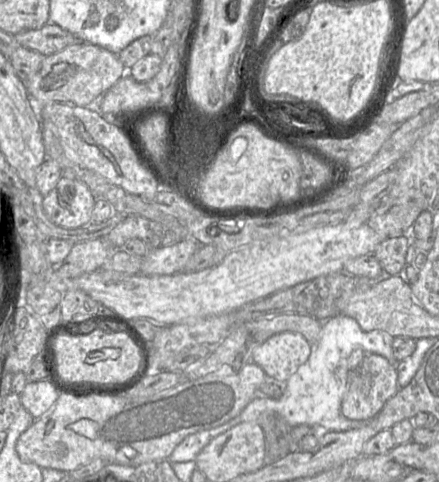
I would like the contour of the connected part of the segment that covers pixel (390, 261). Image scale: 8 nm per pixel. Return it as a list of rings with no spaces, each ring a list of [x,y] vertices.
[[[408,235],[383,240],[376,247],[373,255],[379,261],[385,276],[399,275],[406,263]]]

